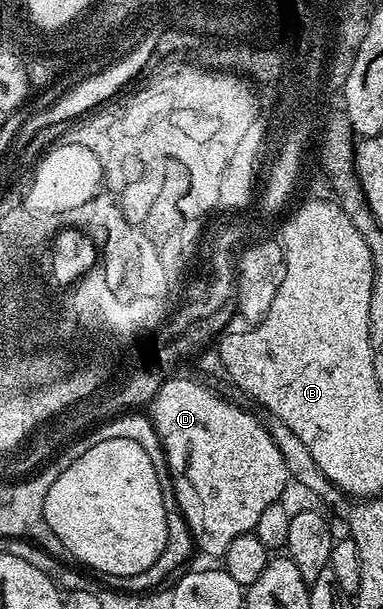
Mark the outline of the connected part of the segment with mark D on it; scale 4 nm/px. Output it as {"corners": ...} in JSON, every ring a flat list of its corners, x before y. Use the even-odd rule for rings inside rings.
{"corners":[[170,377,162,382,149,404,148,414,166,455,165,470,170,471,170,483,178,498,175,499,176,506,182,510,195,548,206,555,225,556,228,545,232,545,236,537,251,534,256,521,260,521,260,513,264,513,268,505,279,502,284,493,288,476,284,457,280,457,280,449,276,449,276,441,268,437,268,429,260,425,253,410,245,411,221,399,216,392,209,391,194,379]]}

